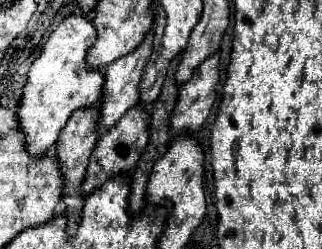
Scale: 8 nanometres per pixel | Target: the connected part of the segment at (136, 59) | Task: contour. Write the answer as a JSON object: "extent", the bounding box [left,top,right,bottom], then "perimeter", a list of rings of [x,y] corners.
{"extent":[99,37,153,127],"perimeter":[[[145,37],[143,43],[127,53],[123,59],[117,59],[111,63],[111,67],[105,69],[105,85],[103,85],[103,97],[101,97],[101,117],[99,127],[109,127],[119,121],[119,117],[139,103],[139,83],[143,79],[143,65],[147,65],[147,59],[151,57],[151,41],[153,37]]]}

